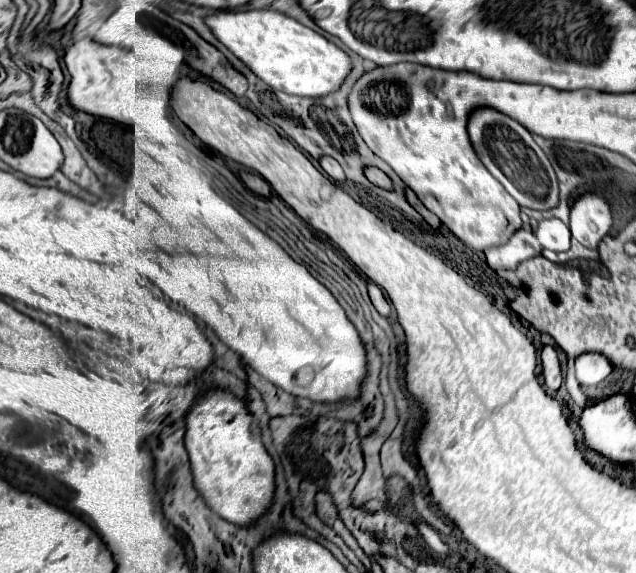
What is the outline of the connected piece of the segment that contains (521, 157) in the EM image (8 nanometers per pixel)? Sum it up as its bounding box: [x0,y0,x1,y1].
[467,110,559,212]

